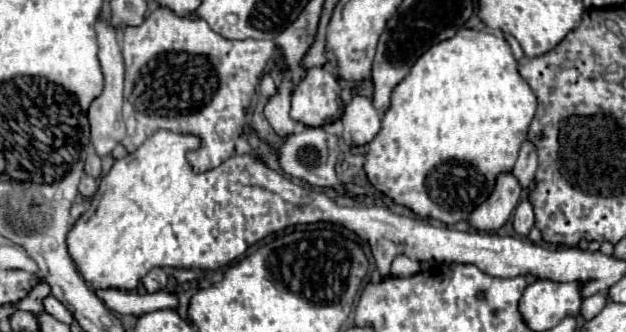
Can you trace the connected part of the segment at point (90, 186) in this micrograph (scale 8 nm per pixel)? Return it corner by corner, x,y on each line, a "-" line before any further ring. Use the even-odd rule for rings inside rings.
83,175
81,177
81,183
79,183
79,193
83,197
93,197
95,191
97,191
97,179
93,179
89,175

